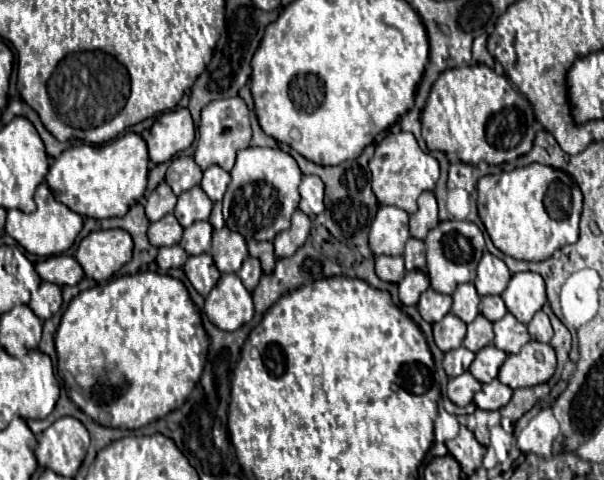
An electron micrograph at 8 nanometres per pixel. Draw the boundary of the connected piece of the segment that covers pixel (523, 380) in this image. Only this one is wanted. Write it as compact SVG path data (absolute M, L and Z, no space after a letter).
M529 341L521 353L507 355L499 371L499 381L511 389L535 387L547 383L553 377L555 365L557 359L551 345Z

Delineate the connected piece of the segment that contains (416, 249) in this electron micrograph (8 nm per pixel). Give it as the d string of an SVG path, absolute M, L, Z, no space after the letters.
M409 239L407 247L405 247L405 253L403 253L403 259L405 259L407 271L425 269L425 245L423 245L423 241Z

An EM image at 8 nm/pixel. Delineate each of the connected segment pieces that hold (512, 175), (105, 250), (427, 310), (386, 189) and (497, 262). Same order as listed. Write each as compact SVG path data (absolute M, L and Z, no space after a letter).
M531 163L499 175L485 175L477 183L479 217L493 245L509 257L523 261L545 261L557 249L579 239L581 189L561 169Z
M123 229L95 231L87 235L75 253L75 259L85 271L85 277L97 283L109 281L133 255L131 235Z
M427 289L417 303L417 309L427 323L437 323L451 311L451 297Z
M391 133L377 147L375 155L369 161L371 169L371 188L381 205L395 205L409 215L417 211L417 197L423 191L433 191L439 179L439 163L429 153L423 153L417 145L413 133Z
M485 253L483 259L479 261L477 277L473 285L477 287L479 295L501 295L509 279L511 279L511 273L507 265L501 259L493 257L491 253Z

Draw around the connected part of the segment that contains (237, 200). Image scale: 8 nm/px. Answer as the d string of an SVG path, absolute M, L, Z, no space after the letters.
M247 147L237 153L235 167L231 169L231 183L227 187L227 193L223 197L223 219L229 229L235 229L245 239L257 239L257 241L273 241L275 235L283 229L289 229L289 221L293 211L299 205L299 181L303 179L303 173L299 171L295 159L289 153L283 153L281 149L269 149L269 147Z

